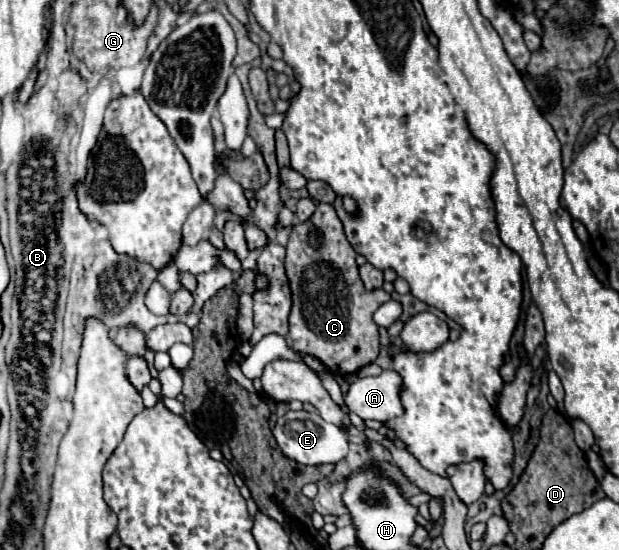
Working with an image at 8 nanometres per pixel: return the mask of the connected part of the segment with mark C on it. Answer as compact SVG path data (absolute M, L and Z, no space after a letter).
M317 204L315 214L301 224L295 224L289 236L287 244L287 258L285 258L285 274L289 276L291 296L293 296L293 308L289 314L289 338L291 346L297 352L311 354L313 358L321 360L323 366L339 376L355 374L359 368L375 362L379 356L379 330L373 322L373 312L387 300L391 300L391 294L387 294L383 288L367 292L361 284L357 264L355 264L355 250L345 238L343 224L333 208L333 204Z

